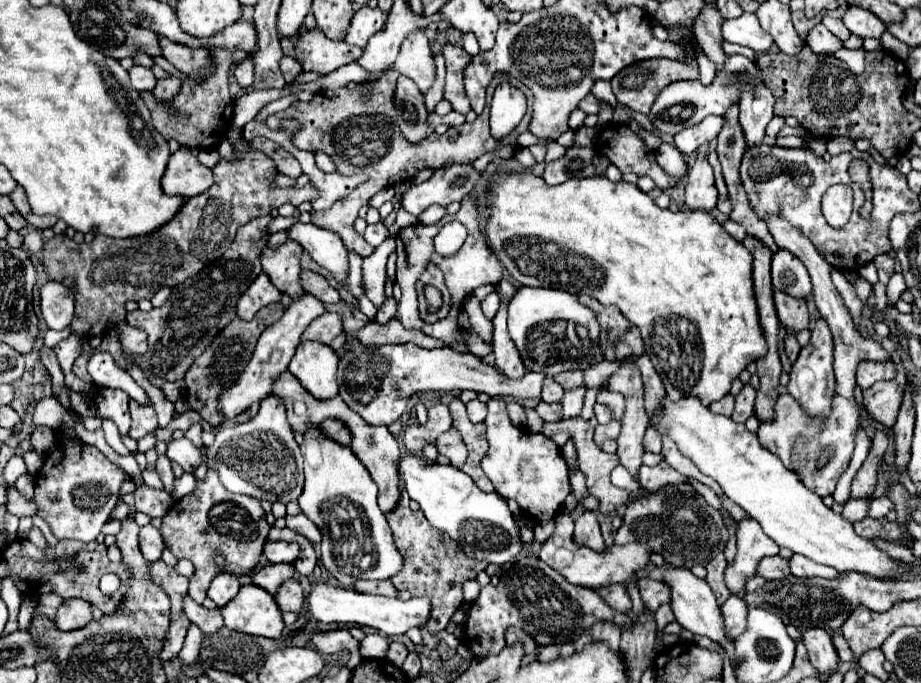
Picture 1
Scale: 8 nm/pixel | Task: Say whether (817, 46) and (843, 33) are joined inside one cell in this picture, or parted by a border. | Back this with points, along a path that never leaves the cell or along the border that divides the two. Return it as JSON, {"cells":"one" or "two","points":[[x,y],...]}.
{"cells":"two","points":[[821,22],[826,26],[827,30],[830,30],[834,34],[834,37],[840,38],[843,41]]}

